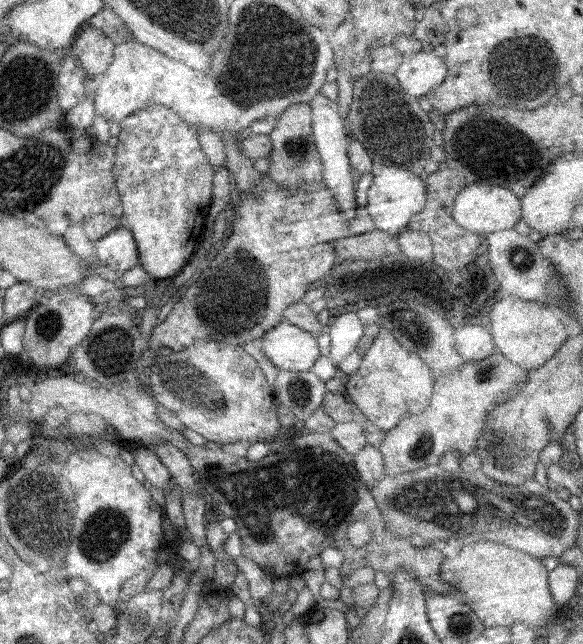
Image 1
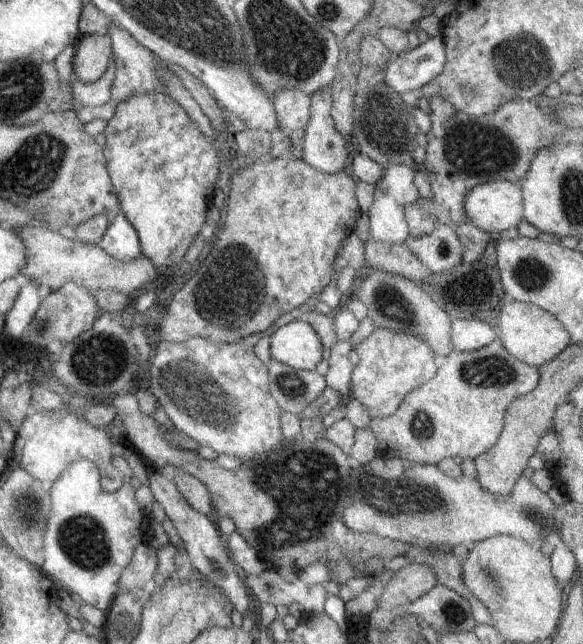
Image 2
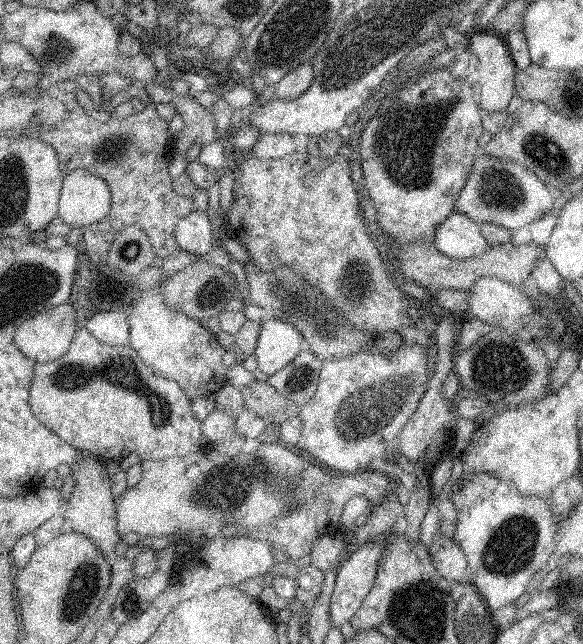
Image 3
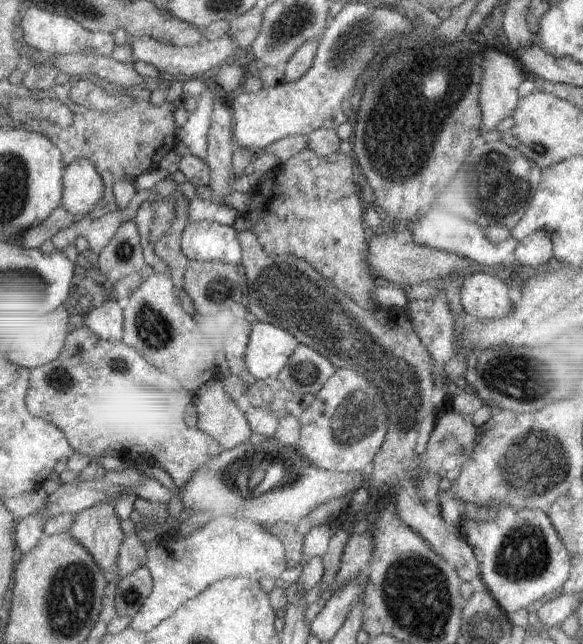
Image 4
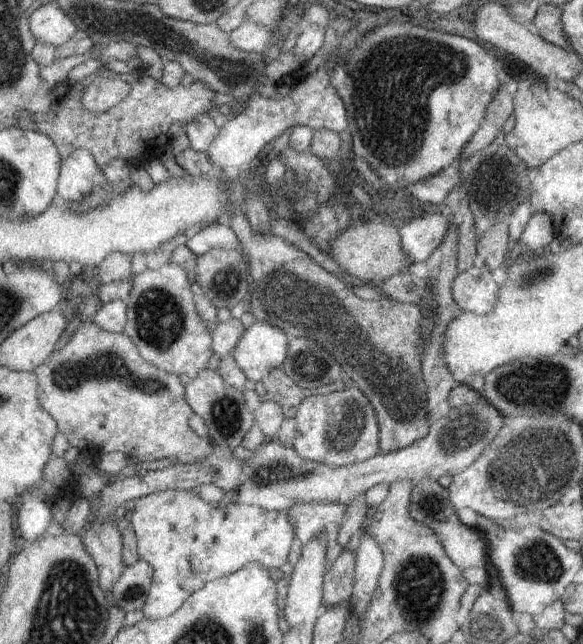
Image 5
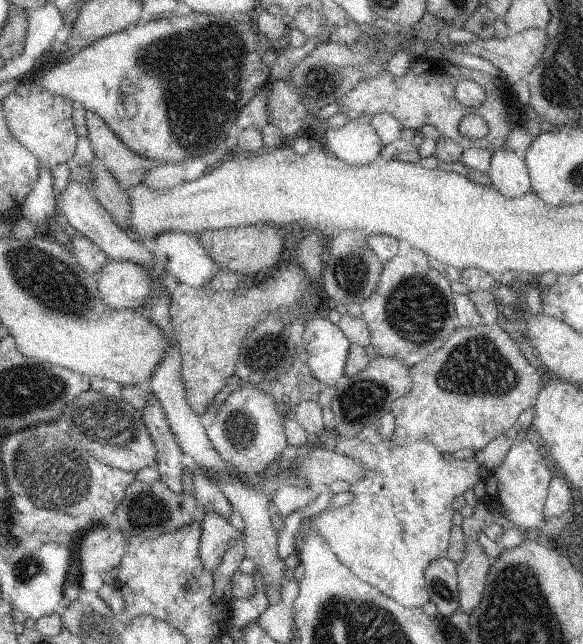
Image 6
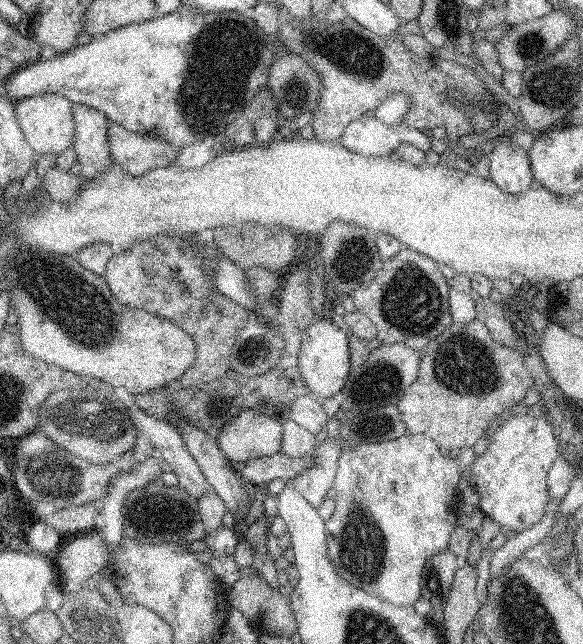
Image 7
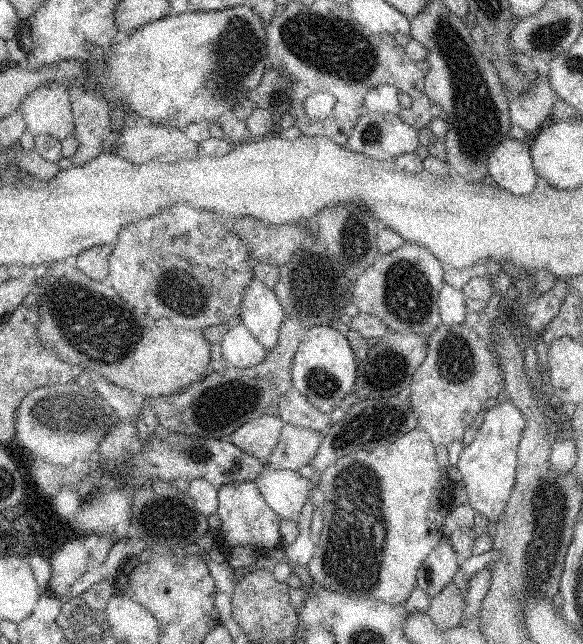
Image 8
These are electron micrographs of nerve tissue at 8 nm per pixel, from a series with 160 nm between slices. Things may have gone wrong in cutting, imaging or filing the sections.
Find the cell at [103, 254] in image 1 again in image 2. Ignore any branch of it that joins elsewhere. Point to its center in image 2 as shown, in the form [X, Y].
[121, 240]

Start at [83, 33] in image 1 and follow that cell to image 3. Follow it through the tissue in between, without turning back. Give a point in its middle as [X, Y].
[496, 71]

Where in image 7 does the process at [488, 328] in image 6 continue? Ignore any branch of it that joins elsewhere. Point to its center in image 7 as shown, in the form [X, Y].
[467, 378]

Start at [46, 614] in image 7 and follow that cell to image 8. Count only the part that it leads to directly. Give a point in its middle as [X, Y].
[37, 642]

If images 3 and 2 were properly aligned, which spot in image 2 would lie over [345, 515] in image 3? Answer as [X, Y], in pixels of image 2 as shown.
[237, 515]

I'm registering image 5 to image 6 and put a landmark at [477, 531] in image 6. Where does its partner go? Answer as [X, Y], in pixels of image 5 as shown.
[105, 531]

